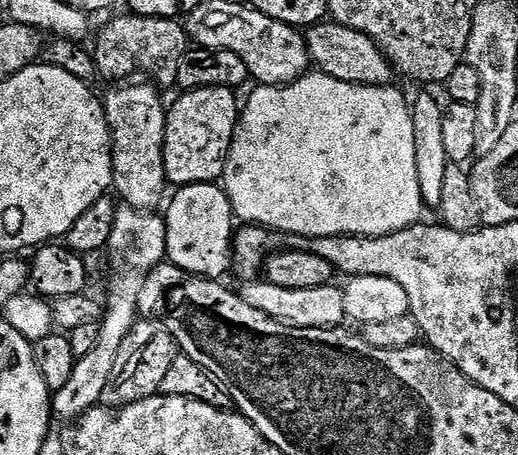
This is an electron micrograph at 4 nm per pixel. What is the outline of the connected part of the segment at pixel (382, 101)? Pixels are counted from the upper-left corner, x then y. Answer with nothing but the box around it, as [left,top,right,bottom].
[221,71,425,237]

